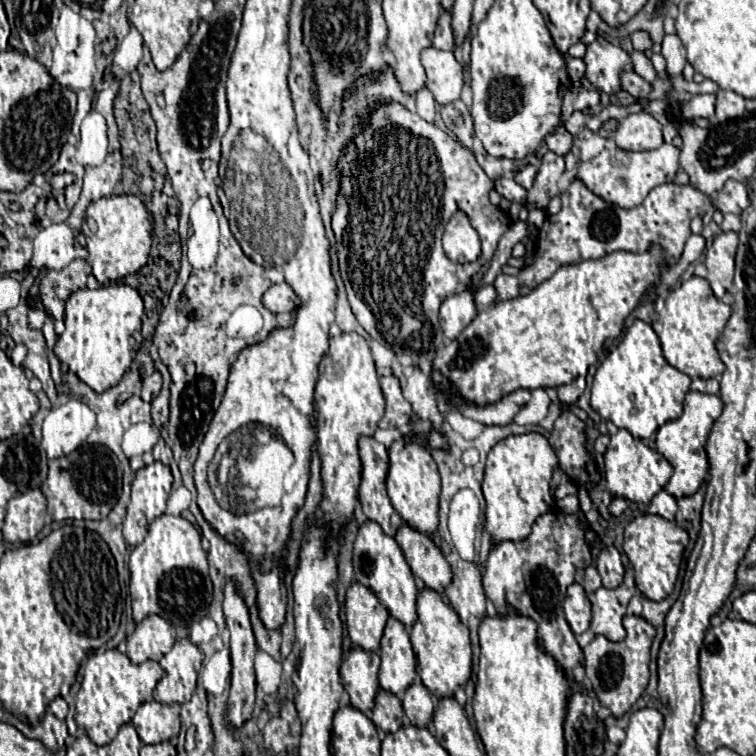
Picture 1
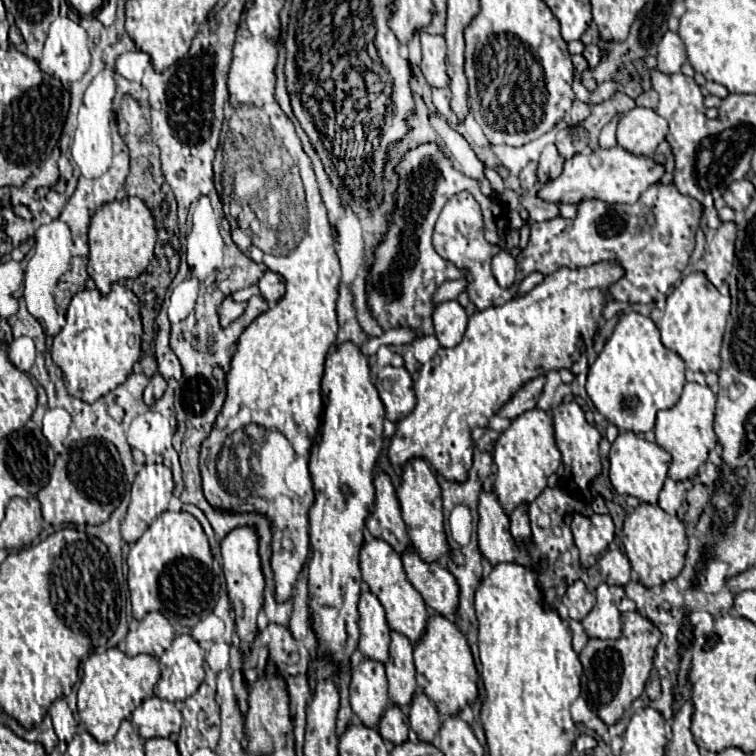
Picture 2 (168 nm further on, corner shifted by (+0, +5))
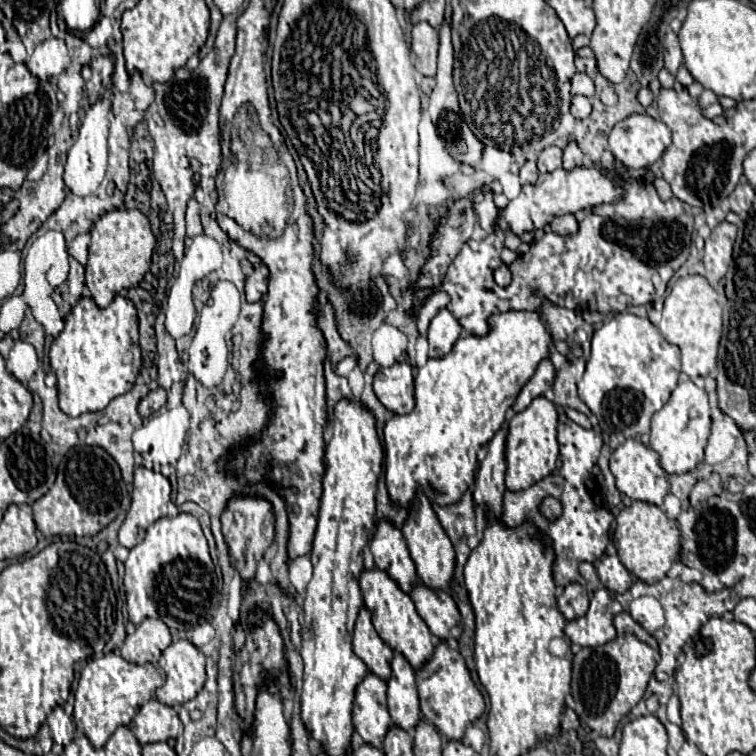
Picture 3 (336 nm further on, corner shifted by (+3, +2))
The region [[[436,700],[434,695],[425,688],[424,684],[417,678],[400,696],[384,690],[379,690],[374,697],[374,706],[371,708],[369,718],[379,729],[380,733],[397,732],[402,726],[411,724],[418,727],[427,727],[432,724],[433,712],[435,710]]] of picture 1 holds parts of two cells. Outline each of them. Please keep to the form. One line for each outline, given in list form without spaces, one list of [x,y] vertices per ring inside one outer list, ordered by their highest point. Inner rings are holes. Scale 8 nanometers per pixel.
[[[418,678],[400,697],[408,724],[418,727],[427,727],[432,724],[436,700]]]
[[[381,687],[374,697],[374,706],[368,714],[382,734],[397,732],[408,724],[401,697]]]

